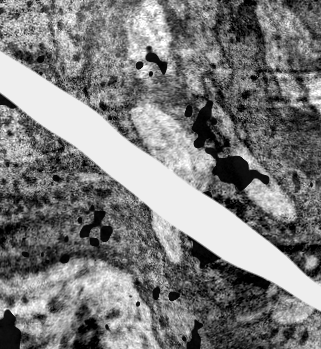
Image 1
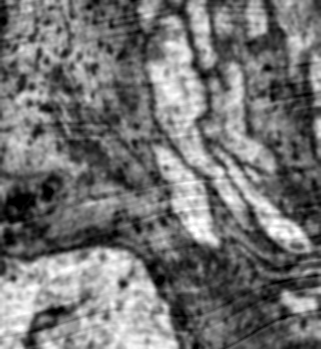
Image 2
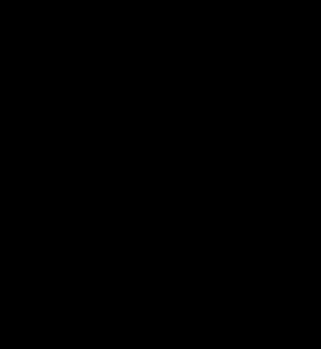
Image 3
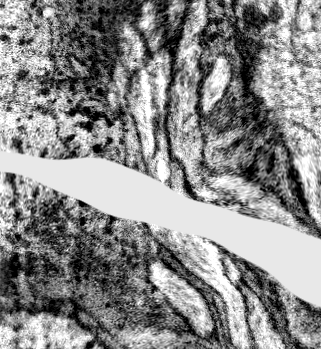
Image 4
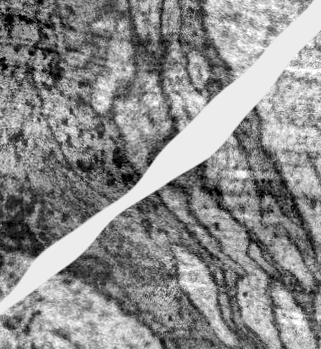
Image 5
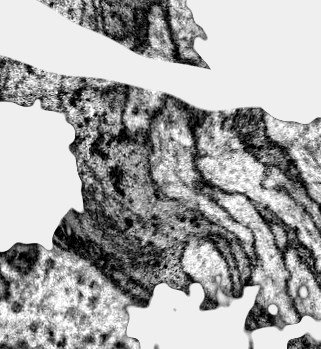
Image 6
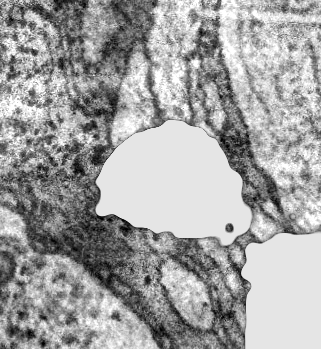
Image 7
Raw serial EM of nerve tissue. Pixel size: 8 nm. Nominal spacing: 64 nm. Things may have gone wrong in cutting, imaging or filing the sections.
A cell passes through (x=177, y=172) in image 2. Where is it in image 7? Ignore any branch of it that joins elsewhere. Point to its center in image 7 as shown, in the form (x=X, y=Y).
(x=188, y=293)

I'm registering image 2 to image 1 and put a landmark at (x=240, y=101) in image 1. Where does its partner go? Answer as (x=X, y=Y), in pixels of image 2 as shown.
(x=248, y=129)

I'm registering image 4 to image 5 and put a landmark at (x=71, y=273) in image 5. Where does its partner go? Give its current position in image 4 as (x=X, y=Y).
(x=56, y=308)

